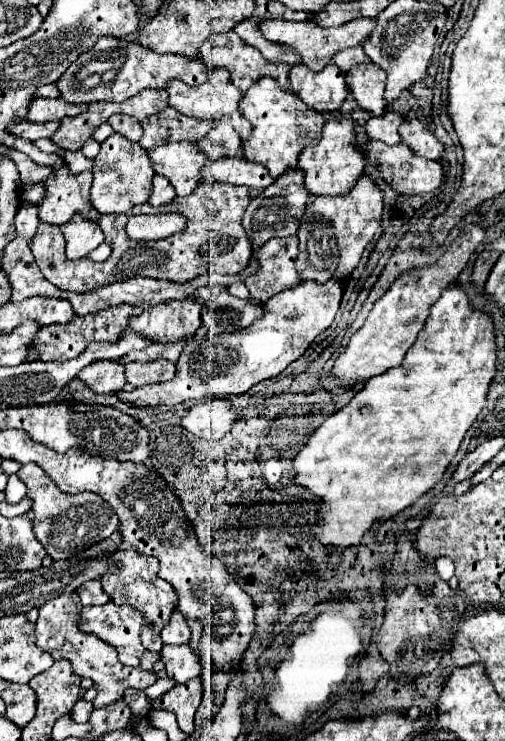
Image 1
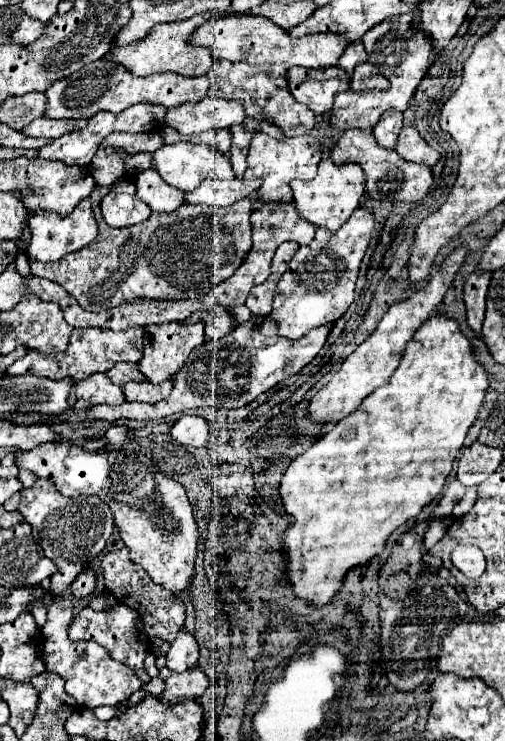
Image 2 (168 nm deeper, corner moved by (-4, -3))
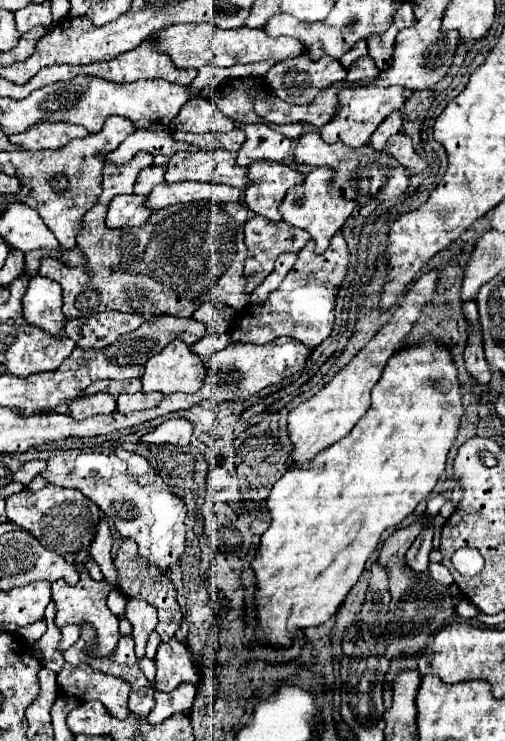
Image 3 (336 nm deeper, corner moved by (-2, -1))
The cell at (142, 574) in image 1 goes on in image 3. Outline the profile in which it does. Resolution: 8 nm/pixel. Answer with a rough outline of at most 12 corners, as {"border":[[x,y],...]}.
{"border":[[123,541],[113,563],[117,589],[159,613],[155,631],[169,641],[183,617],[165,573]]}

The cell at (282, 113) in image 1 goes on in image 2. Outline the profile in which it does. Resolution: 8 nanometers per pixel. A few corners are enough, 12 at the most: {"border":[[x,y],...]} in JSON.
{"border":[[255,133],[245,179],[263,179],[257,199],[287,203],[291,179],[311,179],[319,141]]}

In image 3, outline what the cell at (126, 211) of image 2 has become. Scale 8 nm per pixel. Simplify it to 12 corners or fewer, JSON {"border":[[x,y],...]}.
{"border":[[115,195],[105,225],[111,229],[143,225],[153,211],[145,197]]}

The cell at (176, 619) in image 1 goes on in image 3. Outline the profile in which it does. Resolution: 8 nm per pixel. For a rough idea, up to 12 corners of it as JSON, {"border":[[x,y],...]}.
{"border":[[175,637],[155,655],[157,691],[199,681],[191,649]]}

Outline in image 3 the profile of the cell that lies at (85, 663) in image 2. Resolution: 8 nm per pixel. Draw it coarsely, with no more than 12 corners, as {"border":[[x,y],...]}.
{"border":[[65,661],[63,695],[101,701],[117,719],[129,715],[125,679]]}

